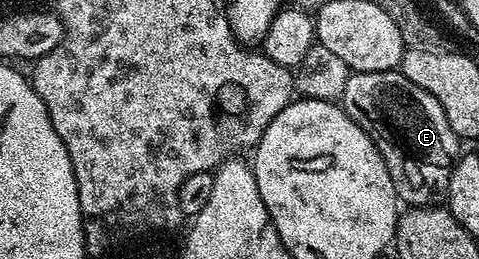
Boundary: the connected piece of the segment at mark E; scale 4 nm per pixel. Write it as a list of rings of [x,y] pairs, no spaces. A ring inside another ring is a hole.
[[[400,69],[362,74],[353,72],[349,75],[347,88],[343,88],[339,102],[345,107],[351,120],[355,120],[355,124],[359,124],[359,128],[363,128],[367,136],[371,136],[375,148],[379,148],[387,164],[387,172],[391,172],[397,197],[406,207],[431,206],[442,201],[449,188],[449,172],[459,157],[459,139],[451,124],[447,124],[447,116],[443,116],[439,100],[435,100],[431,92],[423,92],[419,84],[411,84],[411,80],[407,80]]]

